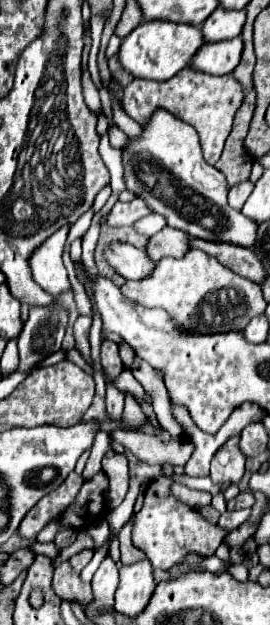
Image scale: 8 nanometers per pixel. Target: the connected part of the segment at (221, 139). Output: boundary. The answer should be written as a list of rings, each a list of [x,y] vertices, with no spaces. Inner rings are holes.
[[[189,66],[183,68],[179,74],[175,74],[167,82],[135,78],[123,90],[123,106],[125,106],[127,114],[133,120],[137,120],[139,124],[143,124],[157,106],[169,110],[171,114],[175,114],[183,122],[191,124],[201,136],[203,156],[205,156],[205,160],[209,164],[215,164],[219,160],[223,144],[225,144],[225,140],[227,140],[227,136],[231,132],[233,116],[241,106],[241,100],[243,100],[243,90],[241,90],[241,86],[235,82],[235,78],[231,74],[211,76],[211,74],[195,72]]]

